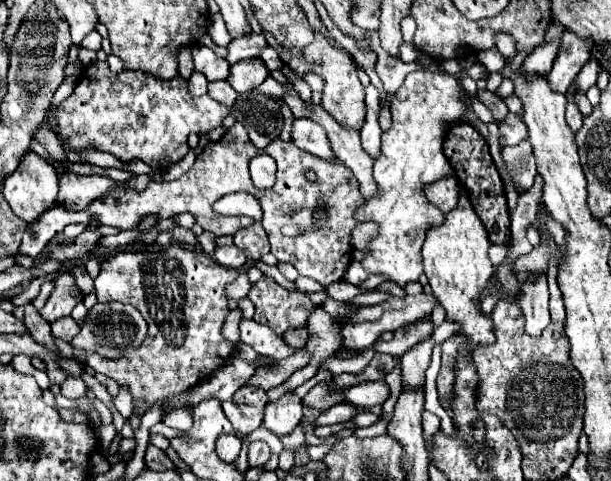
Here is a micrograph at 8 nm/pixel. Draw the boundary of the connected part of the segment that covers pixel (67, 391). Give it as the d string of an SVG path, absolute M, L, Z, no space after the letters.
M73 377L73 379L61 383L61 393L63 393L65 397L69 397L69 399L77 399L77 397L81 397L81 395L87 393L87 385L83 383L83 379Z

